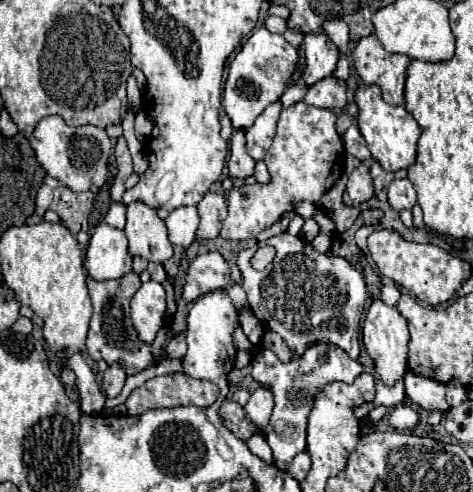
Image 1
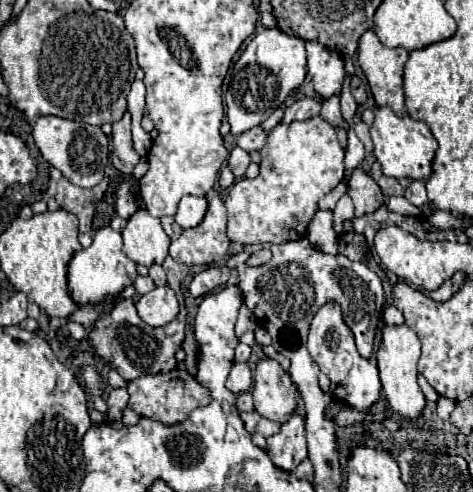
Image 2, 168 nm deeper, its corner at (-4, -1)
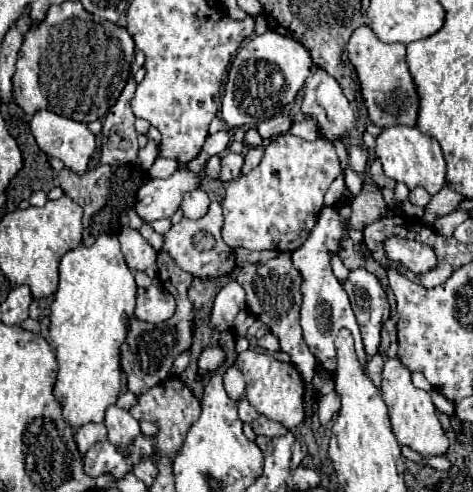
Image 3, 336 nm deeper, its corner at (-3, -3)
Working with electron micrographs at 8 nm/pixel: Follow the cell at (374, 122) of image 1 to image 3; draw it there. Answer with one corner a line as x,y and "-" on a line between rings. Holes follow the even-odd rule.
395,125
395,127
383,129
381,135
377,137
375,153
383,163
385,175
395,179
395,181
403,181
411,191
415,187
423,187
429,195
435,195
447,183
447,179
445,179
445,159
443,159
439,143
435,139
423,135
417,127

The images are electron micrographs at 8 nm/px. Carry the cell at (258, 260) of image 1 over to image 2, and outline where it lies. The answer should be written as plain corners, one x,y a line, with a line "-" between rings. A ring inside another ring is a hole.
262,249
262,251
258,251
258,253
254,253
246,263
250,265
250,267
258,267
258,265
264,265
264,263
268,263
272,259
272,251
270,249

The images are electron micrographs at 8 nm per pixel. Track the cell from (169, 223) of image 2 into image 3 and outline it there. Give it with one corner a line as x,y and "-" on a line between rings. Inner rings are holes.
148,223
141,226
140,233
155,250
160,251
162,249
163,236
152,230
148,232

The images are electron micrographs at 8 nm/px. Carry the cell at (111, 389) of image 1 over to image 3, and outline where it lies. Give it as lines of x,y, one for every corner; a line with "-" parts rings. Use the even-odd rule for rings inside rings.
111,405
107,409
105,415
105,427
109,431
107,441
111,445
117,445
117,449
121,449
121,453
125,453
125,449
129,449
129,443
133,441
133,437
141,435
139,431
139,421
131,417
129,411
119,409
117,405

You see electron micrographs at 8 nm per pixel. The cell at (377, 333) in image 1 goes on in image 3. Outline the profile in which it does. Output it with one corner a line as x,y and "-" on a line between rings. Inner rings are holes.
387,359
383,373
381,373
381,393
389,407
389,417
393,423
393,433
399,441
399,445
407,445
413,451
417,451
423,457
431,455
443,455
449,447
449,439
437,419
437,409
431,403
431,397
423,389
415,389
411,383
411,371
405,369
399,359

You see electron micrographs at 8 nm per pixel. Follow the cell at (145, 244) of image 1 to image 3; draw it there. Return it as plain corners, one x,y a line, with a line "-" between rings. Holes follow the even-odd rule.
125,227
119,233
119,243
121,243
121,253
125,255
127,267
131,271
143,271
149,277
157,275
157,251
141,237
139,231

